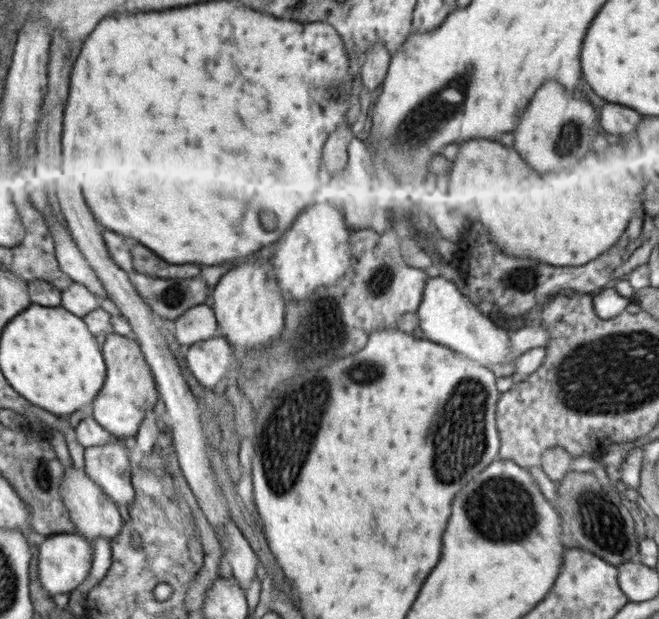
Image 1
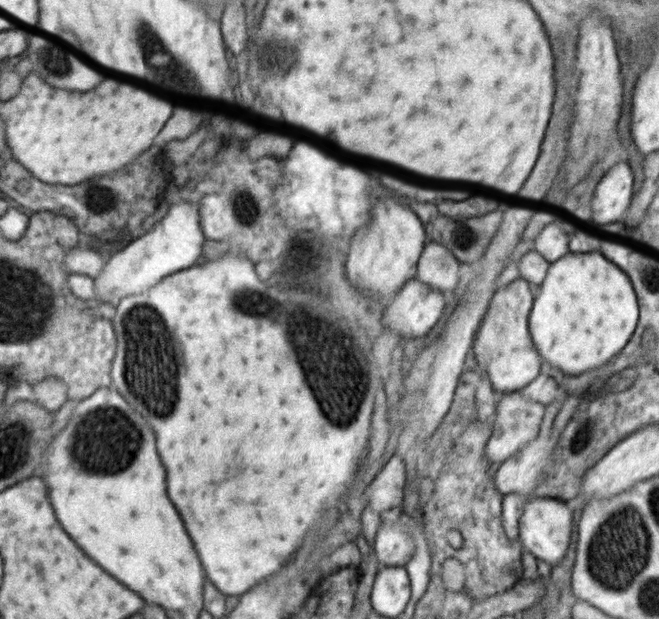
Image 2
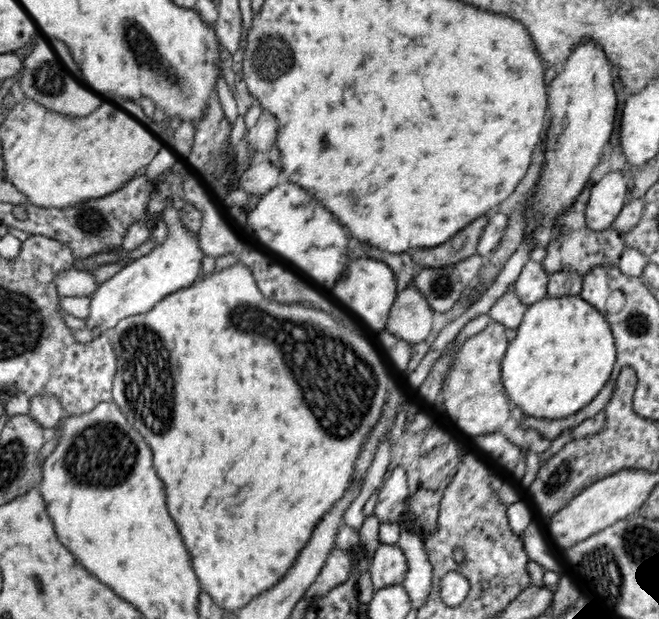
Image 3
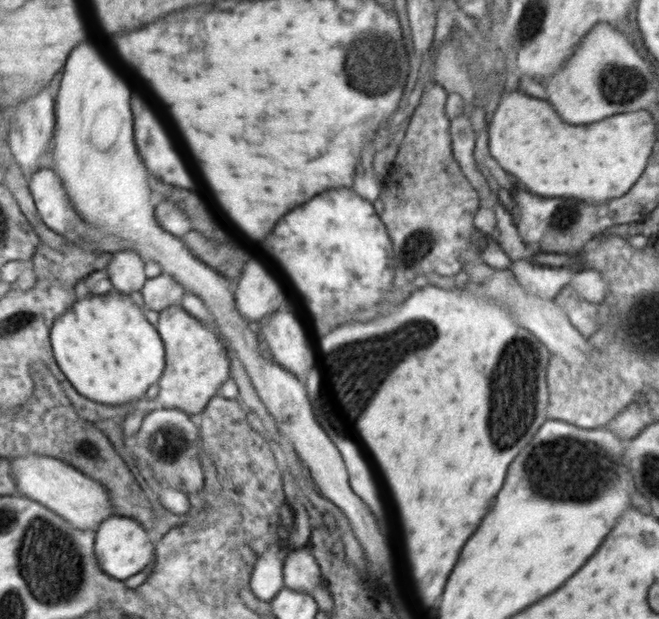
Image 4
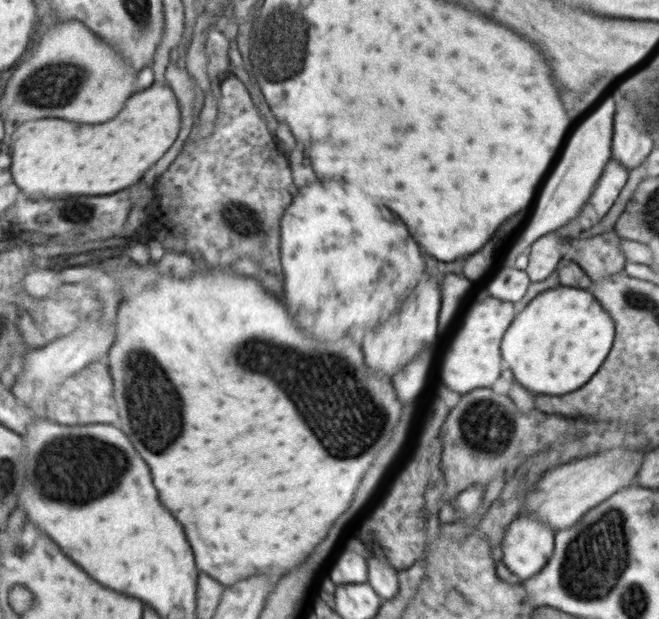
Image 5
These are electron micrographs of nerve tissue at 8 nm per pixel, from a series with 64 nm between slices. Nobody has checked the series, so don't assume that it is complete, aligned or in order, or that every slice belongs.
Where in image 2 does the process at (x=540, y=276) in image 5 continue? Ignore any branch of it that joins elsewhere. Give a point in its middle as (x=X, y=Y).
(x=551, y=242)

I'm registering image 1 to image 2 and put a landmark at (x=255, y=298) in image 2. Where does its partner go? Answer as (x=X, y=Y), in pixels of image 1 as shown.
(x=364, y=366)

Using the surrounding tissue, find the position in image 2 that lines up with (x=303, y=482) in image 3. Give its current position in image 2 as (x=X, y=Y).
(x=306, y=465)

